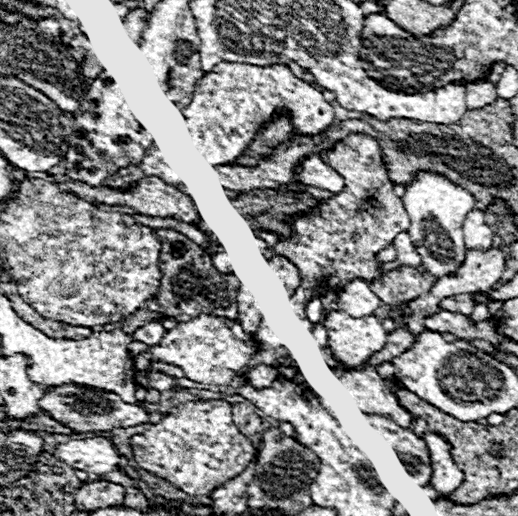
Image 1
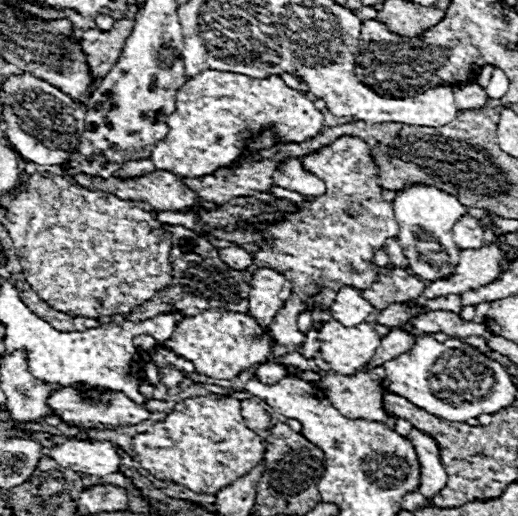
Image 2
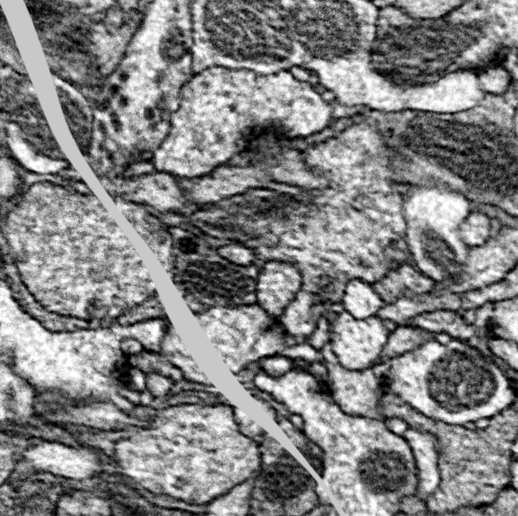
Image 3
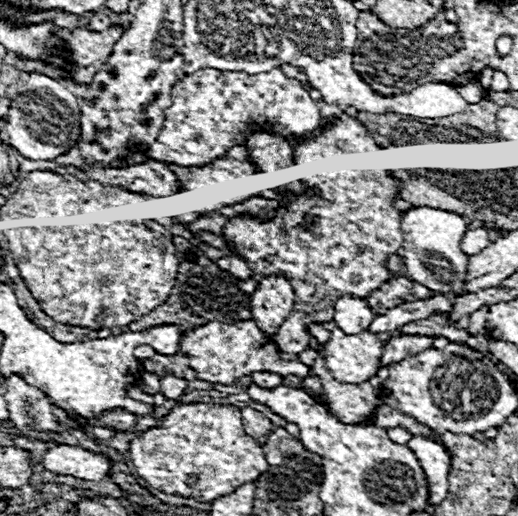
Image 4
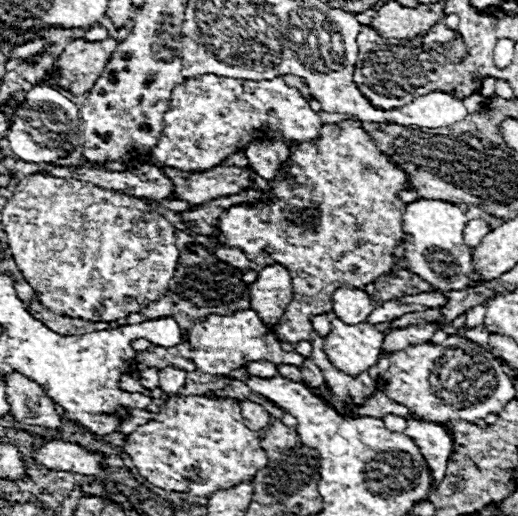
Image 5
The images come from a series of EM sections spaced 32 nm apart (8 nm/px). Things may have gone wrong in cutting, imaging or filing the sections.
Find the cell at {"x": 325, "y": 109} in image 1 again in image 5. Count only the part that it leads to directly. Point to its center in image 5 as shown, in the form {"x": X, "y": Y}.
{"x": 211, "y": 117}

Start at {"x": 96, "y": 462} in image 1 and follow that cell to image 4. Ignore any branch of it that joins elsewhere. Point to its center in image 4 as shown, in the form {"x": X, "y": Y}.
{"x": 75, "y": 461}

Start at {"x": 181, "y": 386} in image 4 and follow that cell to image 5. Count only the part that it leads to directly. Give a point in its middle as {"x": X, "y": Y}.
{"x": 172, "y": 380}

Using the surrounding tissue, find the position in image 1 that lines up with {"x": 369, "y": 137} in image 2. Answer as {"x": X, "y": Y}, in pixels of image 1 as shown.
{"x": 380, "y": 133}

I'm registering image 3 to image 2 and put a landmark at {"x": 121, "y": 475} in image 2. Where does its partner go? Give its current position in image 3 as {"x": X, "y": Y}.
{"x": 104, "y": 480}

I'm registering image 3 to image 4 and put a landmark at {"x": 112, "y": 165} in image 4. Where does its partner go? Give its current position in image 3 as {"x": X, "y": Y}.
{"x": 118, "y": 173}

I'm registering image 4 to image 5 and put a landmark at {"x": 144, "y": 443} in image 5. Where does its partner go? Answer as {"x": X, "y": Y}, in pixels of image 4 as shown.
{"x": 145, "y": 449}

